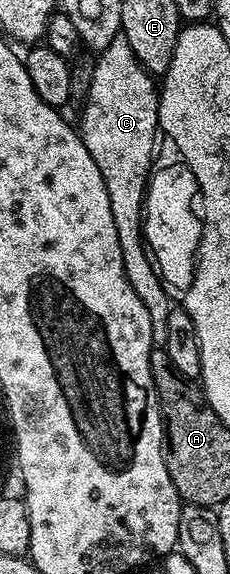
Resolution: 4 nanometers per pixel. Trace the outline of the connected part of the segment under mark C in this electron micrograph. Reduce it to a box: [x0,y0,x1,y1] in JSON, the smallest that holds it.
[77,31,173,348]

